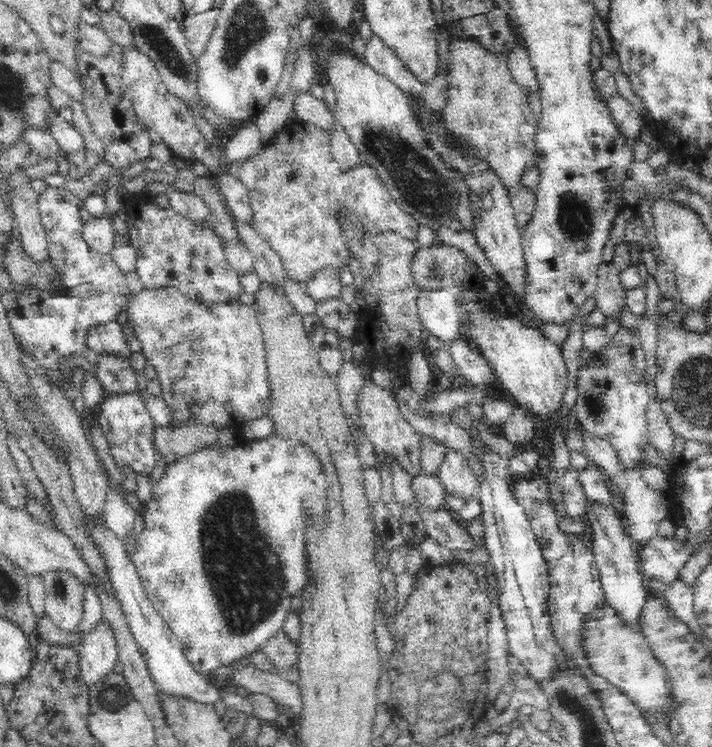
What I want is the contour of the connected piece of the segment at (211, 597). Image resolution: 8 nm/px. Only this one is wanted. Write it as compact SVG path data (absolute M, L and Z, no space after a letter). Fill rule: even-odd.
M276 433L263 439L248 439L244 447L236 444L234 448L226 448L218 441L189 456L178 458L166 468L165 474L158 480L158 484L152 487L150 500L144 504L141 513L143 530L135 537L135 549L130 559L134 563L134 568L140 577L148 600L160 613L168 625L168 630L172 631L182 644L186 659L199 674L207 677L220 666L232 665L234 662L244 660L248 655L252 655L252 652L261 652L268 640L278 636L279 630L287 621L288 613L292 610L294 594L302 592L309 583L305 549L307 528L311 527L312 523L319 523L323 527L327 512L332 508L329 502L329 496L332 493L334 491L329 488L325 472L322 472L322 463L318 457L314 456L314 451L306 446L306 443L299 442L285 434ZM264 554L266 554L266 564L268 564L266 568L262 568Z

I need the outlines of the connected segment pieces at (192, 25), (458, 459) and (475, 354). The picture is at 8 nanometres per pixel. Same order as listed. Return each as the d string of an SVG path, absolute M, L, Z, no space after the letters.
M217 4L202 14L192 14L182 18L181 23L187 38L187 47L197 59L207 47L216 28L218 17L219 6Z
M448 449L437 475L447 494L462 496L466 501L477 495L478 480L468 465L468 459L460 452Z
M460 338L447 343L447 349L456 363L462 381L475 385L490 385L497 378L487 359L469 339Z

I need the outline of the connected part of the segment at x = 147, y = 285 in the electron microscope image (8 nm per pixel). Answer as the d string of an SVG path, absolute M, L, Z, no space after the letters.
M150 204L150 220L140 220L140 212L126 211L126 225L132 246L136 250L136 273L144 289L176 288L191 302L199 304L230 304L244 294L238 273L227 261L224 241L211 228L201 228L181 216L171 207L160 208Z

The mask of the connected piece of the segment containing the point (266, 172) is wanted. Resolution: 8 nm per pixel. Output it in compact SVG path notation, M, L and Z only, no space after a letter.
M300 120L289 121L252 160L242 166L223 166L228 173L240 177L248 189L253 211L251 226L278 254L288 278L298 283L308 282L322 268L347 266L352 252L348 243L343 240L344 221L341 216L346 212L352 212L357 218L358 226L365 234L371 234L374 238L380 234L395 233L416 242L419 232L415 218L404 212L398 202L392 199L388 188L372 166L362 161L354 170L342 171L333 160L331 148L328 130Z

